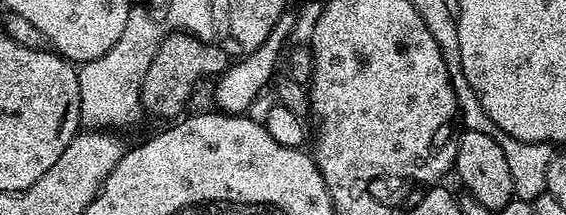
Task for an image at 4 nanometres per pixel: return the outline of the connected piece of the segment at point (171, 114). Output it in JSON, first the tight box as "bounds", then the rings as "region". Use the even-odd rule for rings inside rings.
{"bounds":[141,32,230,121],"region":[[[169,32],[158,47],[141,83],[141,108],[156,117],[166,118],[166,121],[177,118],[193,98],[198,81],[208,72],[212,77],[223,73],[229,64],[230,56],[220,45],[186,32]]]}

